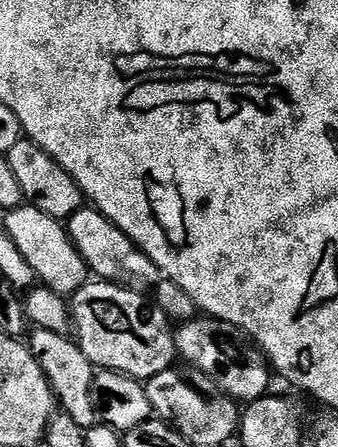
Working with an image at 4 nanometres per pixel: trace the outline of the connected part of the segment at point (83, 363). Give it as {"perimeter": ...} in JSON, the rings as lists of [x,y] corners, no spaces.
{"perimeter":[[[36,329],[27,336],[26,346],[32,352],[34,361],[42,365],[42,373],[46,373],[50,381],[50,389],[56,395],[59,410],[63,414],[74,417],[74,425],[85,429],[96,426],[98,416],[92,400],[92,386],[97,368],[93,367],[86,353],[82,353],[80,344],[75,338],[50,333],[50,329]]]}

